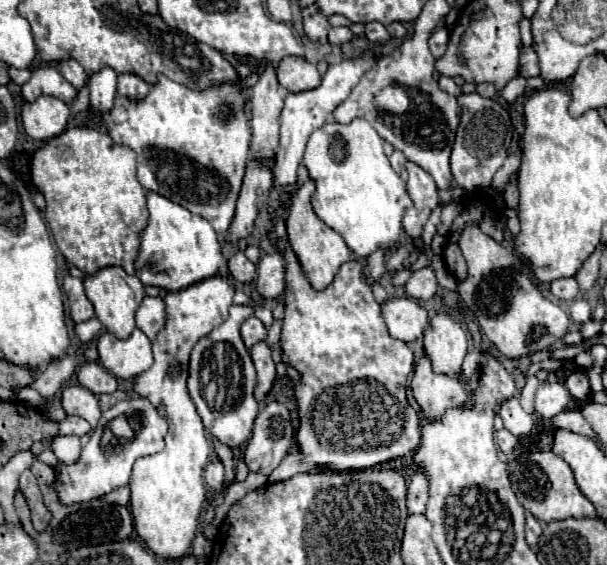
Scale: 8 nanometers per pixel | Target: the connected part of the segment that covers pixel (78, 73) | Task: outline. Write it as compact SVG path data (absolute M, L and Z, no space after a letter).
M66 58L66 60L60 60L60 74L74 86L74 88L82 88L86 84L86 72L84 68L74 60L74 58Z

